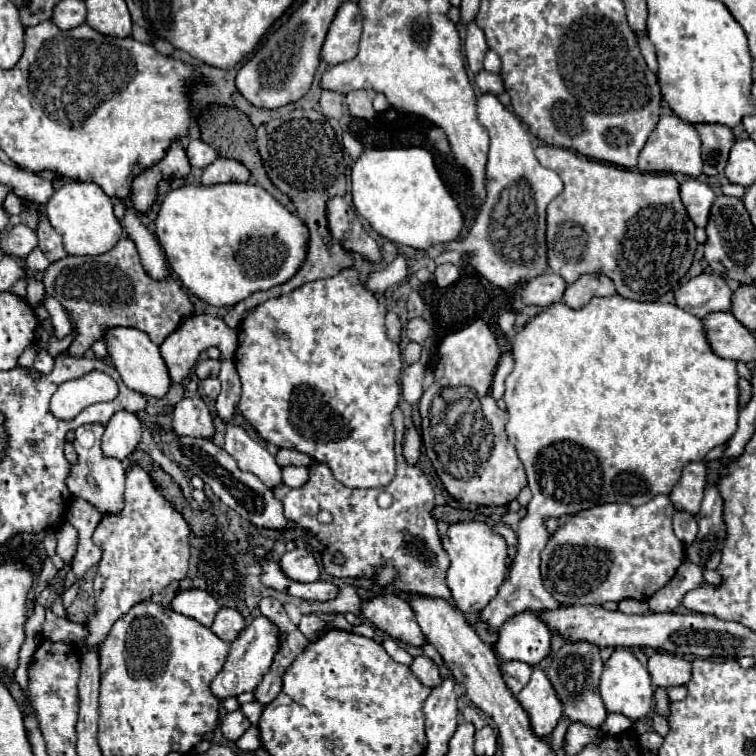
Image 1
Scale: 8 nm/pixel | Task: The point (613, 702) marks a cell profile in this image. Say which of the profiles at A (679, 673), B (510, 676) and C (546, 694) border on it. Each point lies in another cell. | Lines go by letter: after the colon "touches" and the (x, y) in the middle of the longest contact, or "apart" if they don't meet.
A: touches (650, 676)
B: apart
C: apart

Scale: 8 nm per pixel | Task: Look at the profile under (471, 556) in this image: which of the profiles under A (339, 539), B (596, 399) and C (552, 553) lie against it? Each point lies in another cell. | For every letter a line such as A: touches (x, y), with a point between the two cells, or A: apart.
A: touches (446, 570)
B: touches (491, 599)
C: apart

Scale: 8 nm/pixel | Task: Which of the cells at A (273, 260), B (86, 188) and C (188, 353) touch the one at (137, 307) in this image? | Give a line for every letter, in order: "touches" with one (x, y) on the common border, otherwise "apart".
A: touches (180, 283)
B: touches (99, 253)
C: touches (176, 330)

